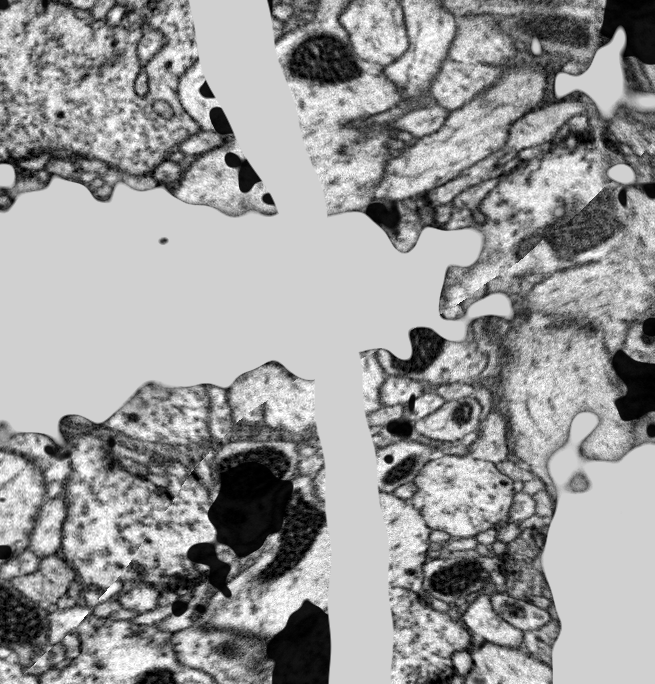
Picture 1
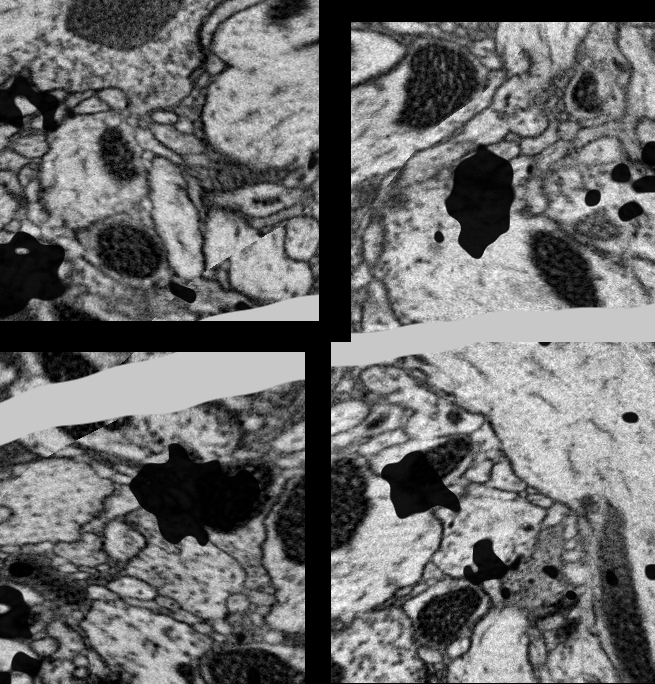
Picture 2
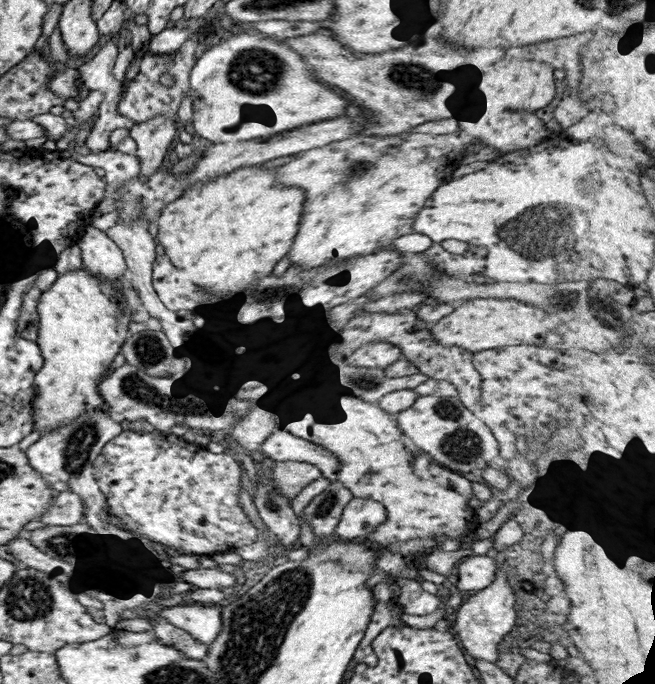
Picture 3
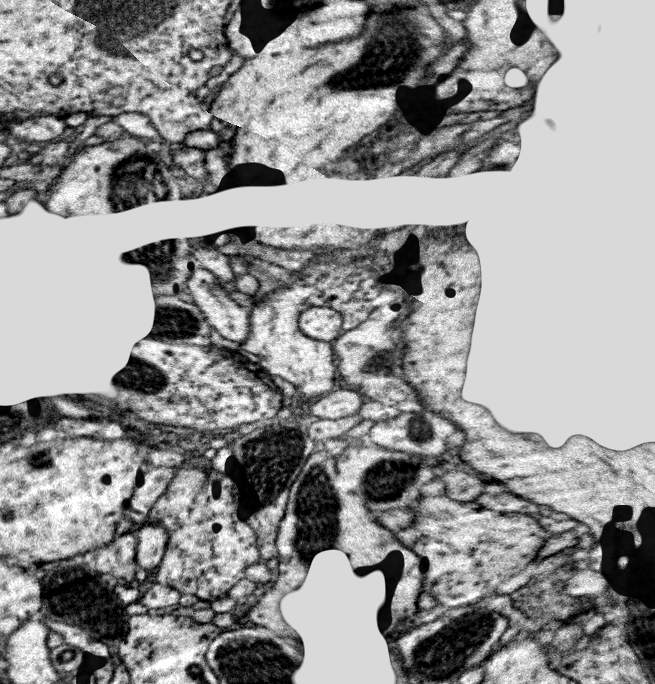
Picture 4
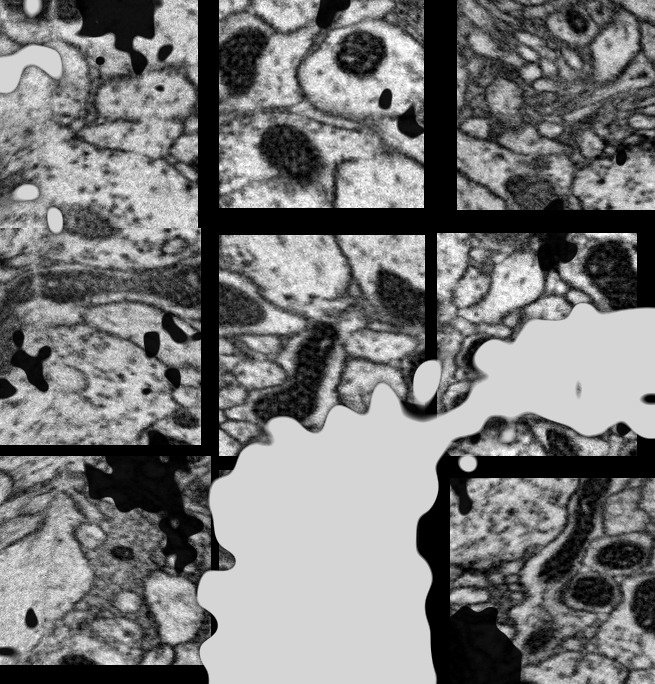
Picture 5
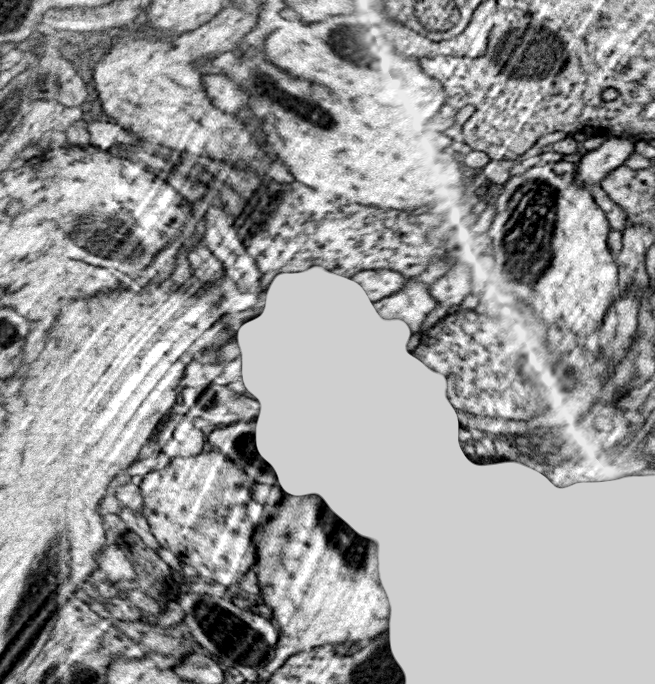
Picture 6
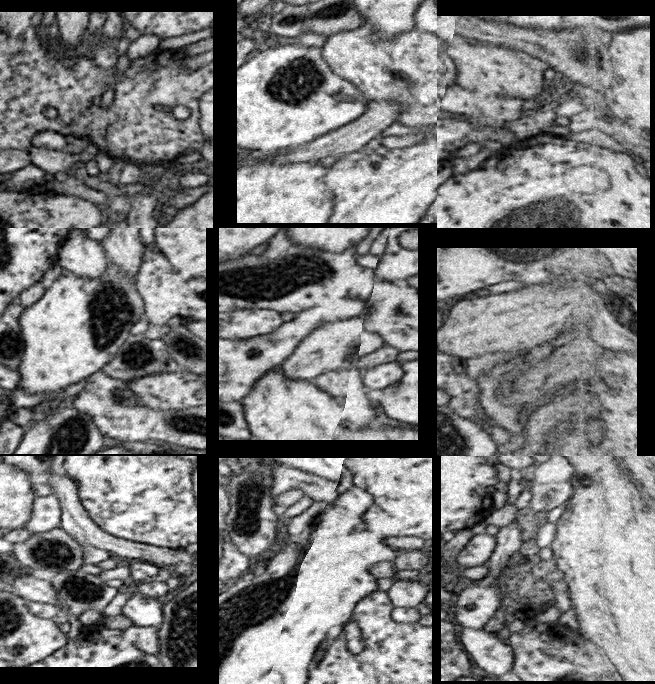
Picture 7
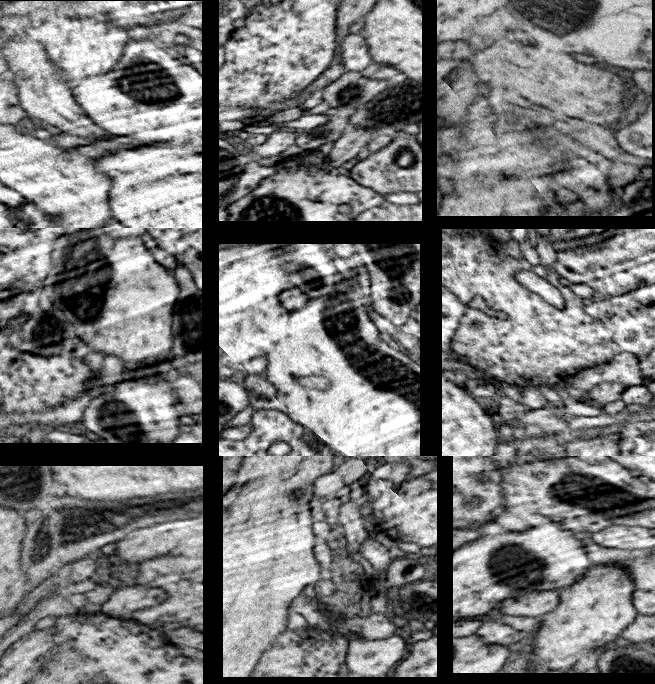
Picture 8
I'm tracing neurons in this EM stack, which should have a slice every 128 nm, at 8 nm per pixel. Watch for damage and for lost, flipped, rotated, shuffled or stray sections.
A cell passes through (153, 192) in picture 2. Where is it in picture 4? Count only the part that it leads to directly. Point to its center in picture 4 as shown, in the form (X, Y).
(228, 319)

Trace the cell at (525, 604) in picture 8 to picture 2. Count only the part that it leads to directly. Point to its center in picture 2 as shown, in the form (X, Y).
(345, 415)

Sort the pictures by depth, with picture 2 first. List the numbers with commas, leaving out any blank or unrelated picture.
2, 4, 6, 1, 8, 7, 3, 5

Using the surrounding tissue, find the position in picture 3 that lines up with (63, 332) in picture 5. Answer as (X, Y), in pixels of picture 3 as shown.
(558, 346)

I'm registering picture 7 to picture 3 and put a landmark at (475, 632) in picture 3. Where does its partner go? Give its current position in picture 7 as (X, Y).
(470, 614)

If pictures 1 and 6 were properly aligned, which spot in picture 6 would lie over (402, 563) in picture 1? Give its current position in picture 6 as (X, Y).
(295, 622)

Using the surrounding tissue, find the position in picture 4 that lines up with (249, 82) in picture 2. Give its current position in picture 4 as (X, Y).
(266, 71)

